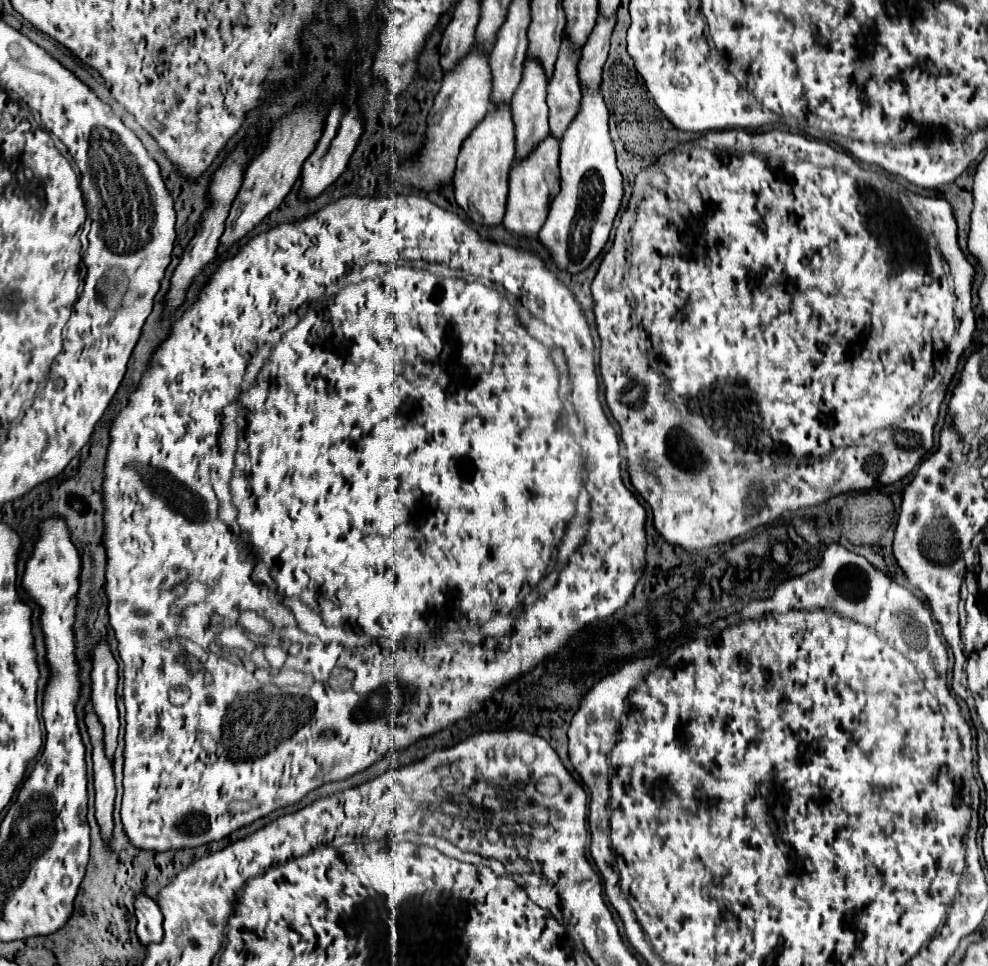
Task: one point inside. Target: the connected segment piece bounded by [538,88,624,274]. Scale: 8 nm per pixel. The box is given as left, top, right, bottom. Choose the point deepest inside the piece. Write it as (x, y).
(591, 190)

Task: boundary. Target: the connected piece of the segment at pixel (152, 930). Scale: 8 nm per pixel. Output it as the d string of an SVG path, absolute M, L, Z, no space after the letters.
M138 892L134 898L134 916L138 920L136 934L140 942L146 946L150 942L160 942L162 936L162 914L158 904L146 896L144 892Z

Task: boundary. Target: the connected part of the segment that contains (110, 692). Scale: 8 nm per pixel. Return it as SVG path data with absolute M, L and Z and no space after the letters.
M100 642L94 650L94 670L92 670L92 704L94 712L104 728L104 752L114 760L116 738L118 738L118 710L116 710L116 682L118 664L106 642Z

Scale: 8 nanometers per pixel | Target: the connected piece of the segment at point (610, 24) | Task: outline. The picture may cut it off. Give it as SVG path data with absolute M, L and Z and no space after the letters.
M598 14L596 28L592 28L588 36L588 44L584 44L582 48L582 60L578 64L578 76L580 76L582 86L600 84L602 66L608 58L608 42L610 42L610 34L614 26L616 26L616 14L608 16L608 20L604 20L604 16Z

